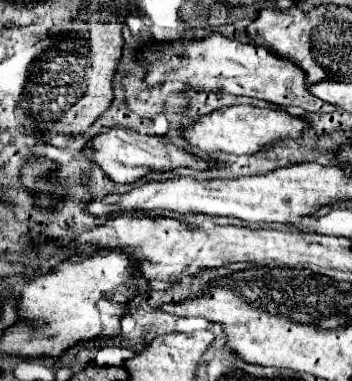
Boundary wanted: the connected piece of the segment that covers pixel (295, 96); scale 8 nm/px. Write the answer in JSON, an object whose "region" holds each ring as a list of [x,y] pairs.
{"region":[[[218,33],[202,41],[174,41],[174,43],[152,41],[142,51],[140,59],[146,61],[148,71],[146,83],[152,87],[164,81],[182,81],[190,89],[248,95],[280,107],[298,107],[306,113],[332,113],[336,109],[308,91],[306,73],[288,59],[276,57],[274,53],[260,45],[240,43],[234,39],[226,39]]]}

